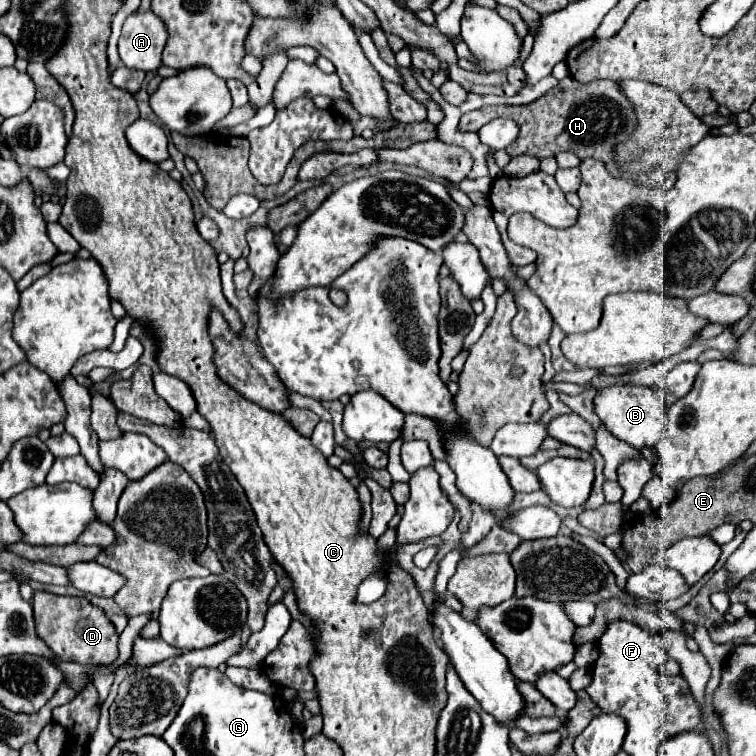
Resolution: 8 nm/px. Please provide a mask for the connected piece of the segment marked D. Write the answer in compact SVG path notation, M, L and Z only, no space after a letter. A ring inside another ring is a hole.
M35 591L31 605L35 611L37 635L57 659L79 665L103 665L117 659L119 635L115 633L113 623L107 619L103 609L95 607L85 597L61 597L47 591Z

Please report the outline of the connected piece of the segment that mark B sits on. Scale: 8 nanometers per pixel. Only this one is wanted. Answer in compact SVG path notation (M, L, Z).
M615 385L597 391L593 409L601 419L601 425L617 439L629 443L635 449L653 447L667 429L667 407L649 387L637 385Z

